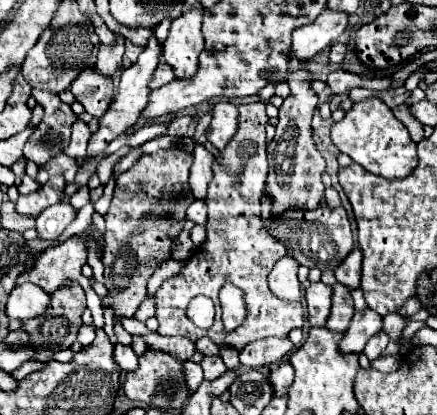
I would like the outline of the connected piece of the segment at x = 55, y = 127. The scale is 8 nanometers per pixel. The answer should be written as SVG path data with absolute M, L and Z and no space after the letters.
M33 90L31 94L43 106L45 116L27 140L23 154L27 160L33 160L37 166L43 166L67 148L75 114L67 104L59 100L57 94L51 94L47 90Z

